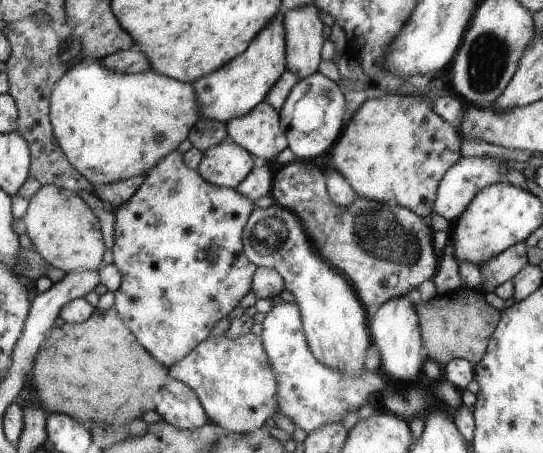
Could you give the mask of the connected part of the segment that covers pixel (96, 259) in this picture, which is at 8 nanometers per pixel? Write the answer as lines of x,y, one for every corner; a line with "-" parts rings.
46,184
42,186
29,202
25,215
26,234
28,234
36,245
40,255
46,261
67,273
79,270
100,270
104,265
104,253
106,253
105,235
102,231
101,219
96,217
92,207
76,193
58,185

